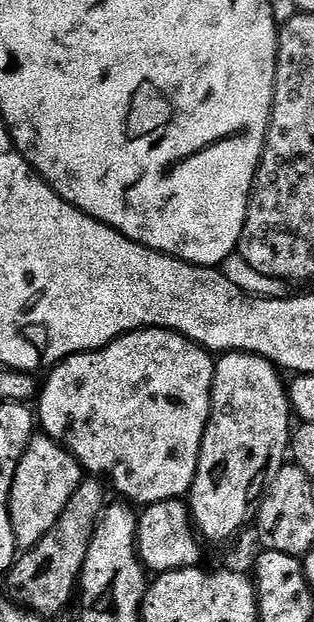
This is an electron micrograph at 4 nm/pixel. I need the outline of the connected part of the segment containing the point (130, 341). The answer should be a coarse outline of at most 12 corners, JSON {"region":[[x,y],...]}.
{"region":[[167,328],[68,356],[44,435],[126,501],[188,497],[215,360]]}

